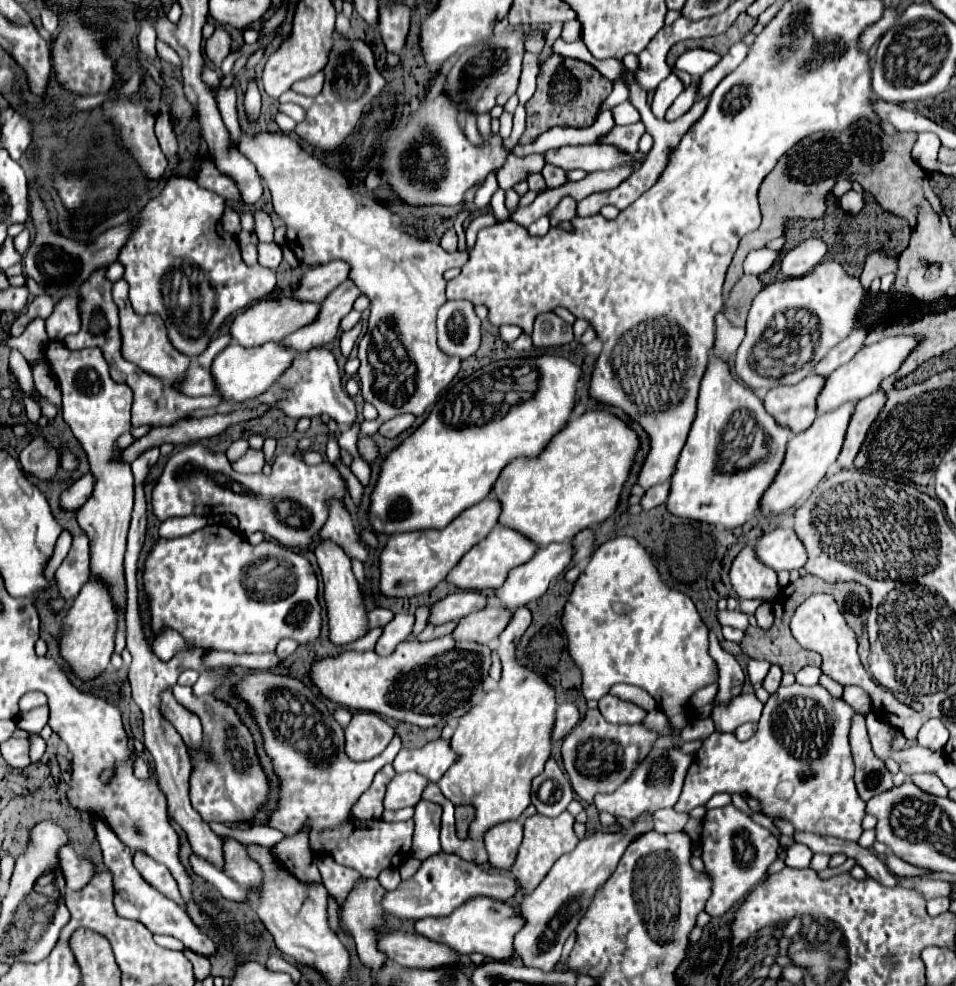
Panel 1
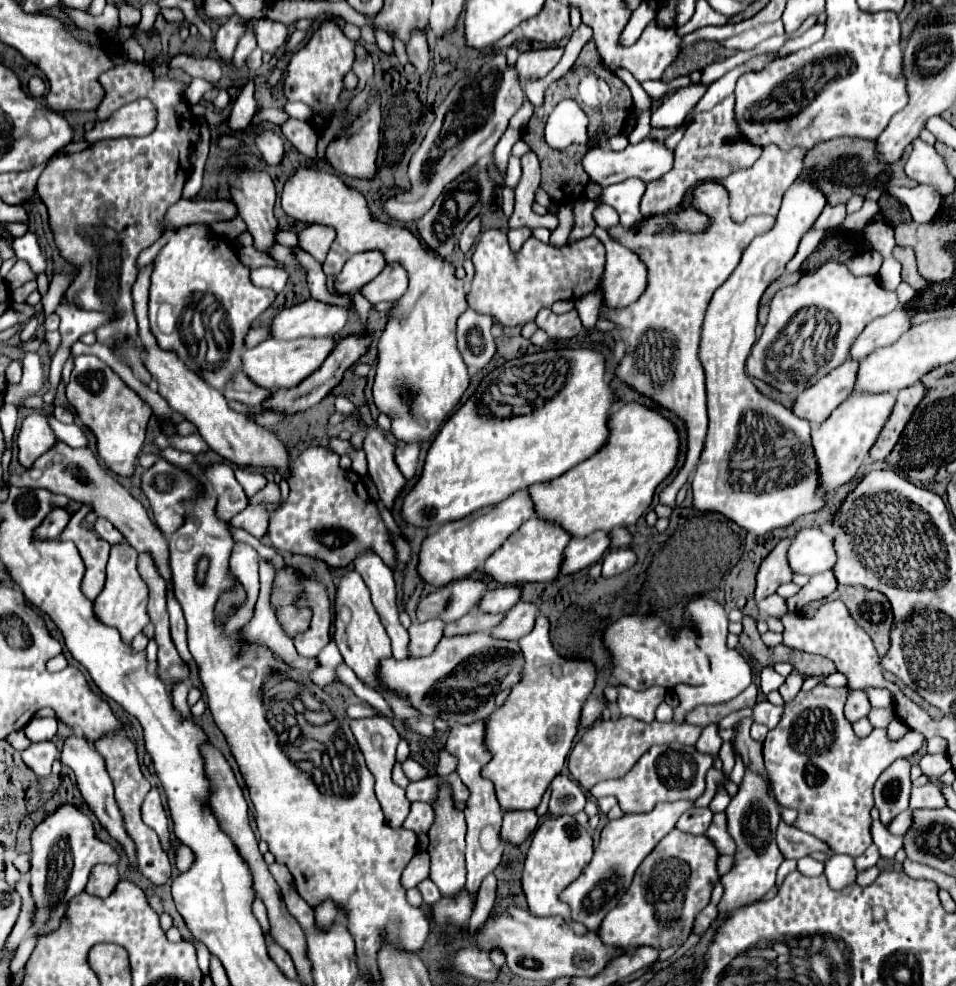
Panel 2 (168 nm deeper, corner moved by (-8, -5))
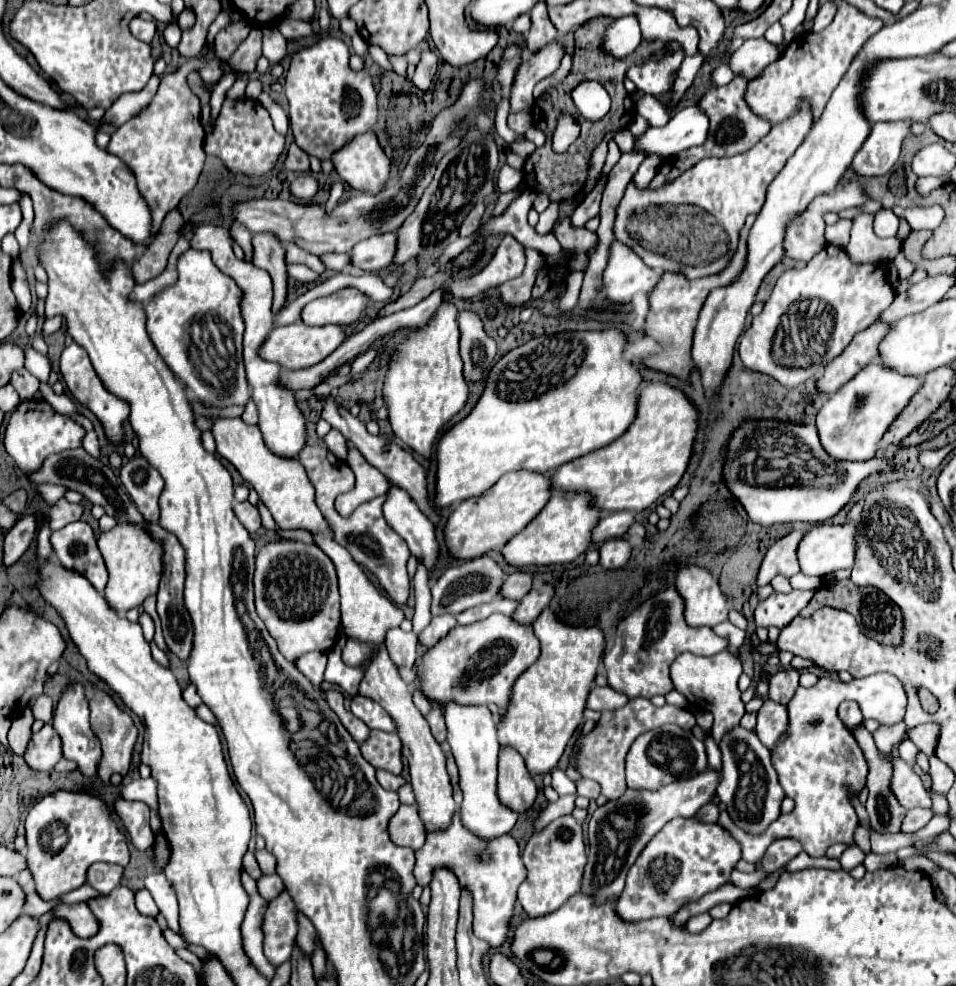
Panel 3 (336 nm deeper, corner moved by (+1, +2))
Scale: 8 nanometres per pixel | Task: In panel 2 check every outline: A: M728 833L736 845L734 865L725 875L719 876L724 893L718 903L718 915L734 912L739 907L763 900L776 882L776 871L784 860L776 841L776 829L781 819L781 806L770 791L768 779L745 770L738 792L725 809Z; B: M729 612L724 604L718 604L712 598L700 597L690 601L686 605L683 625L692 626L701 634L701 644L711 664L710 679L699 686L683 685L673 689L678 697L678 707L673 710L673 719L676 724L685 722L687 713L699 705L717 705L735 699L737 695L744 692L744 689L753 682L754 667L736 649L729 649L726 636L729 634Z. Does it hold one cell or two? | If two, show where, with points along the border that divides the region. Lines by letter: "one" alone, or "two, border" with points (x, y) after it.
A: one
B: one

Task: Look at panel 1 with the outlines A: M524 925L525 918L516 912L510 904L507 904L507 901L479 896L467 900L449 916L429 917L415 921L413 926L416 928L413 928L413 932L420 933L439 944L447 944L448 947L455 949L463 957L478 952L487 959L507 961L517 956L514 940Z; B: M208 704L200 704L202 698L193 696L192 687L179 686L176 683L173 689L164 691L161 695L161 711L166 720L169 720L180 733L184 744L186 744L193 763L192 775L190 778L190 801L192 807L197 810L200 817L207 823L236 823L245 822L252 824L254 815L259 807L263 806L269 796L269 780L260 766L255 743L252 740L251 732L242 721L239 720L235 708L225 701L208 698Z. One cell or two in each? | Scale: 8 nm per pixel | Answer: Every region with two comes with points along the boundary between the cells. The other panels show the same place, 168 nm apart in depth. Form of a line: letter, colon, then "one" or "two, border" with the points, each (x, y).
A: one
B: two, border (173, 689), (173, 697), (191, 711), (201, 723), (202, 748), (189, 751)

